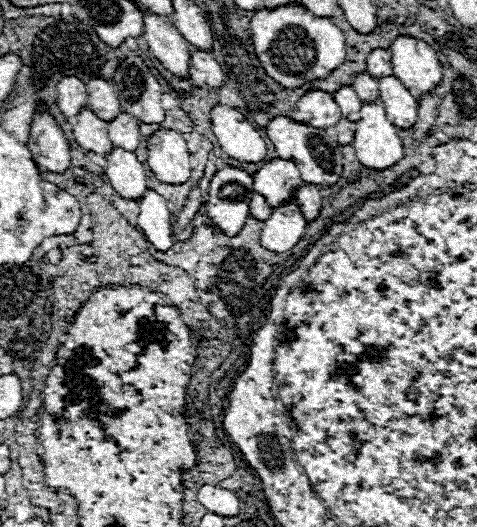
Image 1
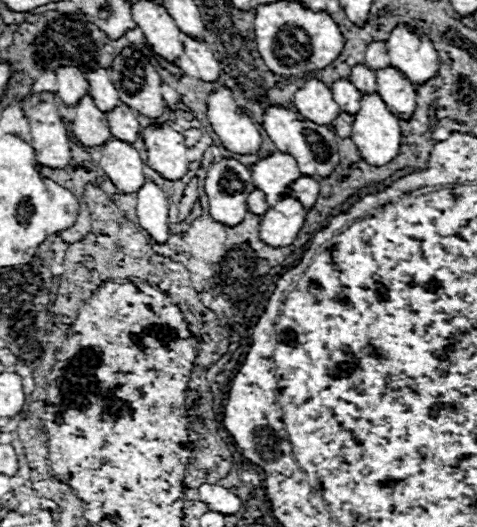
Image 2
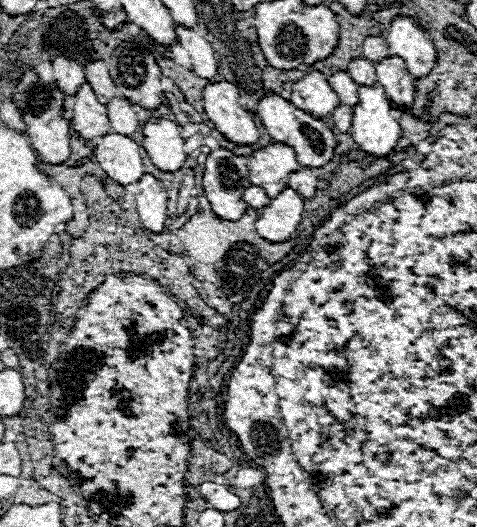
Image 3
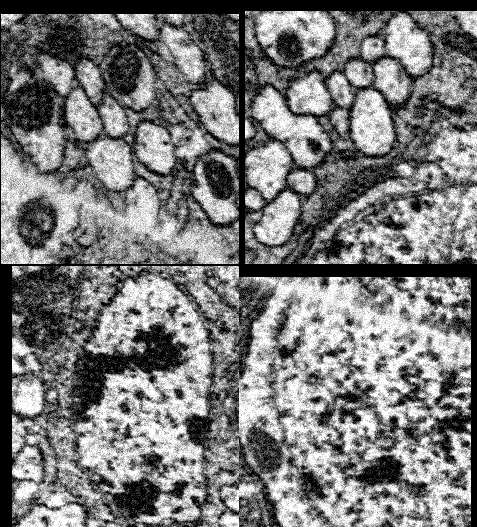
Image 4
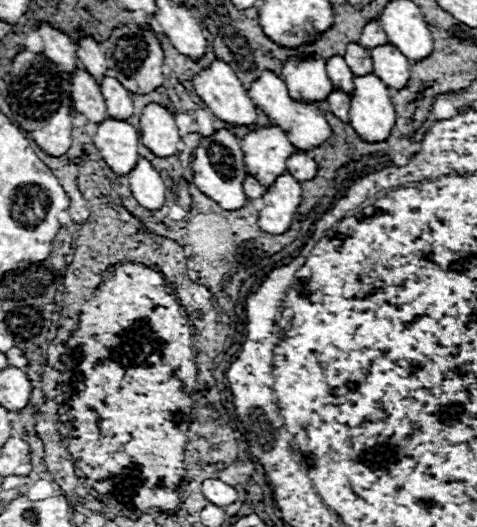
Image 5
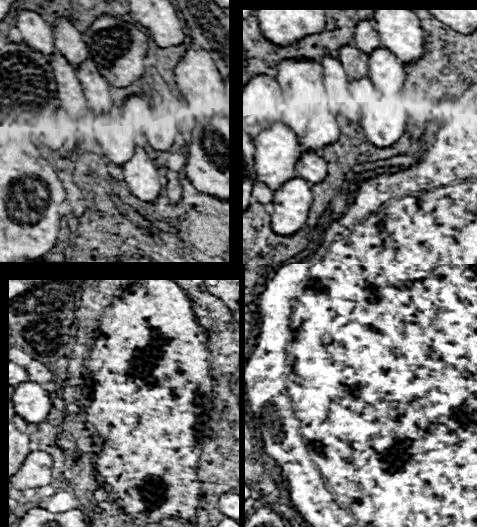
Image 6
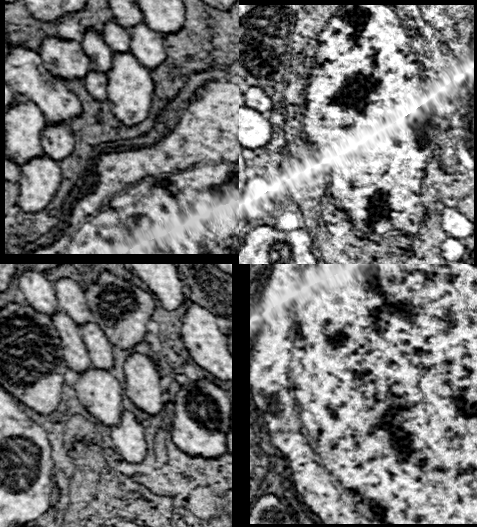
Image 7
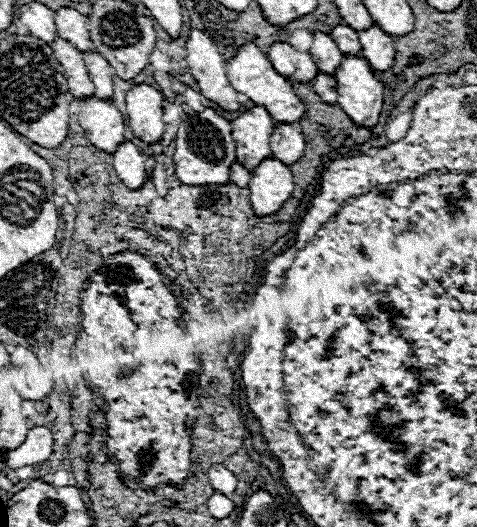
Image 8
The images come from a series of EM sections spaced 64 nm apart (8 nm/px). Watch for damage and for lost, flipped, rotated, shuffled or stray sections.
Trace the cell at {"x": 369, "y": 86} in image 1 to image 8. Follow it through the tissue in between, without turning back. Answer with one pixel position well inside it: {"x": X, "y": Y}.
{"x": 348, "y": 39}

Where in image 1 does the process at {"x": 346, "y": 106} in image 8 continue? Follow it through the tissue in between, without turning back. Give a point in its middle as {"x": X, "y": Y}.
{"x": 377, "y": 141}

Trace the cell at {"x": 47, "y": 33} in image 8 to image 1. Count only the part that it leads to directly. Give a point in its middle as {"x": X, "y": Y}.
{"x": 72, "y": 92}

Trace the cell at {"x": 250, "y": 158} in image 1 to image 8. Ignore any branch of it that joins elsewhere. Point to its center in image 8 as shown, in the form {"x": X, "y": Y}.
{"x": 205, "y": 63}

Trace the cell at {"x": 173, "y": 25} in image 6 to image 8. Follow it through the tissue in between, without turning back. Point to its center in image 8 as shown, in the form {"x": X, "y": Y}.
{"x": 167, "y": 10}

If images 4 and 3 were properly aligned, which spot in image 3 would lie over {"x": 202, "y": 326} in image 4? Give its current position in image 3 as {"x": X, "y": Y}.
{"x": 183, "y": 321}

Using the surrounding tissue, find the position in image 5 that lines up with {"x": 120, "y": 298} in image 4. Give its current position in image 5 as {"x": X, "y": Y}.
{"x": 101, "y": 293}

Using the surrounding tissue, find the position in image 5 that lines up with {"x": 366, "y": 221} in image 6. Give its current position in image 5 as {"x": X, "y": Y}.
{"x": 354, "y": 211}

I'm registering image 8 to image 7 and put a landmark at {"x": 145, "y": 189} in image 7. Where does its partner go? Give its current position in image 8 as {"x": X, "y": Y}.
{"x": 376, "y": 199}

